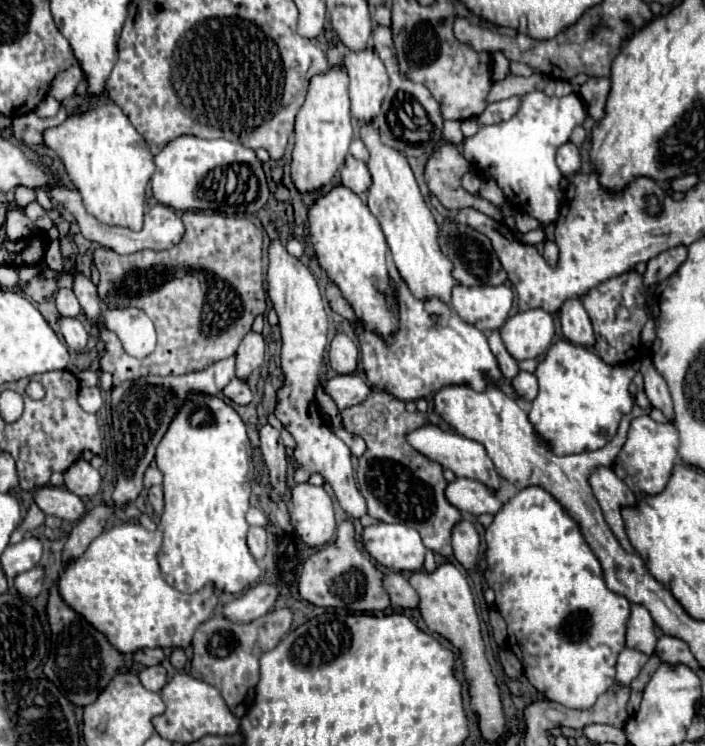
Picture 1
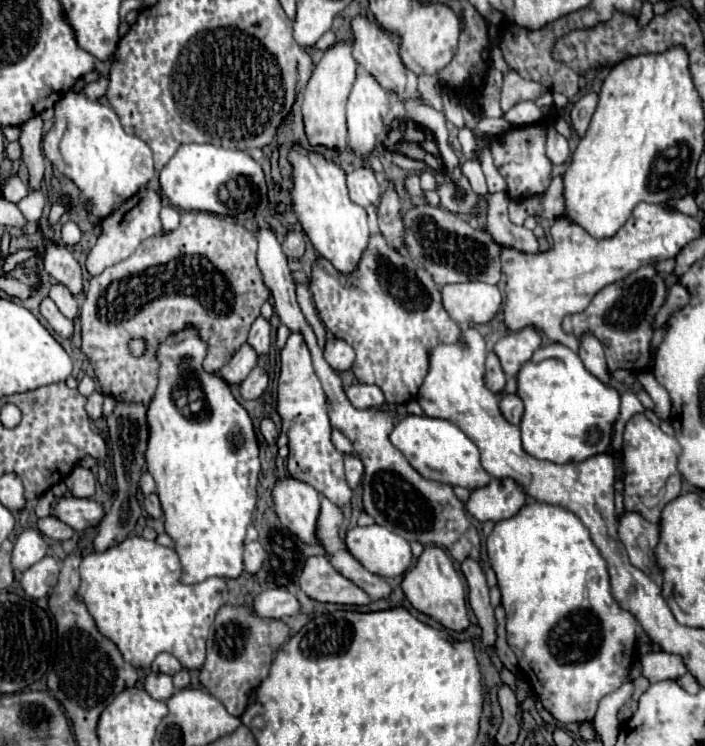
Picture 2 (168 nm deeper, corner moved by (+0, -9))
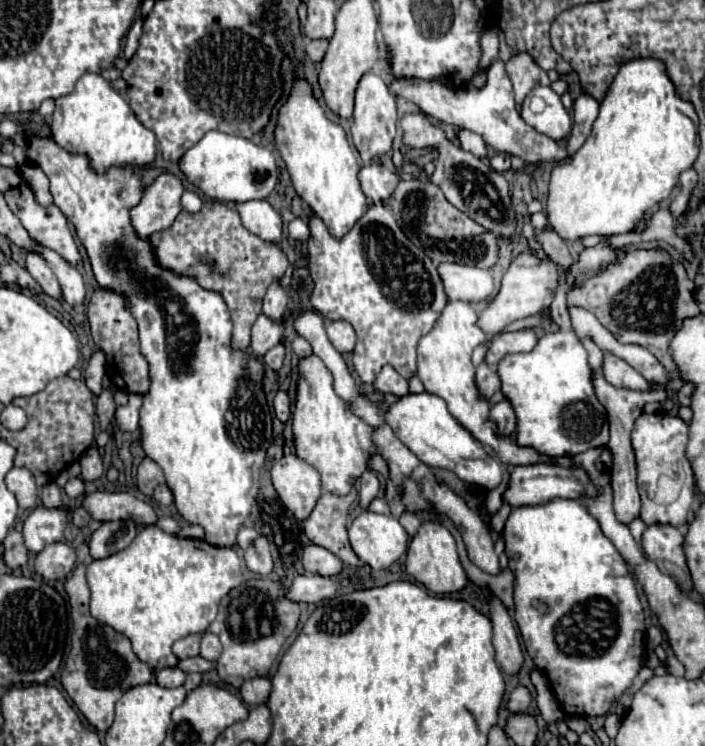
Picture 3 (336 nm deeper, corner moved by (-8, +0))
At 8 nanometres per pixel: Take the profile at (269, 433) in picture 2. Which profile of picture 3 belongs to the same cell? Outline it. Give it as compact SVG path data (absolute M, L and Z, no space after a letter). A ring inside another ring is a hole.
M278 392L274 396L274 410L276 410L276 418L280 422L286 422L290 418L290 400L286 392Z

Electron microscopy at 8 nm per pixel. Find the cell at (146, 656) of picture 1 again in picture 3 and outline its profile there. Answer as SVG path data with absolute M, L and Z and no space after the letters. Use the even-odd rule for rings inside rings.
M194 656L194 658L184 658L184 660L178 660L178 668L182 672L208 672L214 668L214 662L208 662L200 656Z

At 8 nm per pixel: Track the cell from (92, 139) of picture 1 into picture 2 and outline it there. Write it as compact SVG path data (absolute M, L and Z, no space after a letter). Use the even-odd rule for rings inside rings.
M68 91L56 105L54 105L54 125L42 139L42 151L50 159L50 163L68 179L72 179L78 189L92 201L92 213L98 217L108 217L112 211L116 211L128 197L132 197L140 187L146 187L146 183L154 177L154 165L152 165L152 151L150 147L138 139L136 135L128 135L118 115L98 101L90 101L84 93Z

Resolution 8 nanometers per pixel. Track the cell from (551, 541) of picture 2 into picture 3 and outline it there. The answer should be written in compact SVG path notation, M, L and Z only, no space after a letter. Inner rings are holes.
M556 498L540 506L514 508L504 524L502 536L508 568L514 572L516 622L528 656L548 676L552 692L566 714L608 714L642 668L644 656L644 610L626 562L602 534L596 518L578 500Z

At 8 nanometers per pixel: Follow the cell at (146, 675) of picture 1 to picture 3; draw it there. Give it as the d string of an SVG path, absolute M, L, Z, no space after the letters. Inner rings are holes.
M164 668L160 672L156 672L156 682L164 688L178 688L184 684L184 678L186 674L180 670L180 668Z

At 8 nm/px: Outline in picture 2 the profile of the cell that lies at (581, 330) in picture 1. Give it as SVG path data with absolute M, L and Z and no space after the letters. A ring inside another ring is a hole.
M582 335L580 339L582 339L582 343L580 343L578 355L580 355L584 367L594 377L600 377L600 381L604 381L604 385L610 385L610 371L608 371L606 359L604 359L602 343L594 335Z

